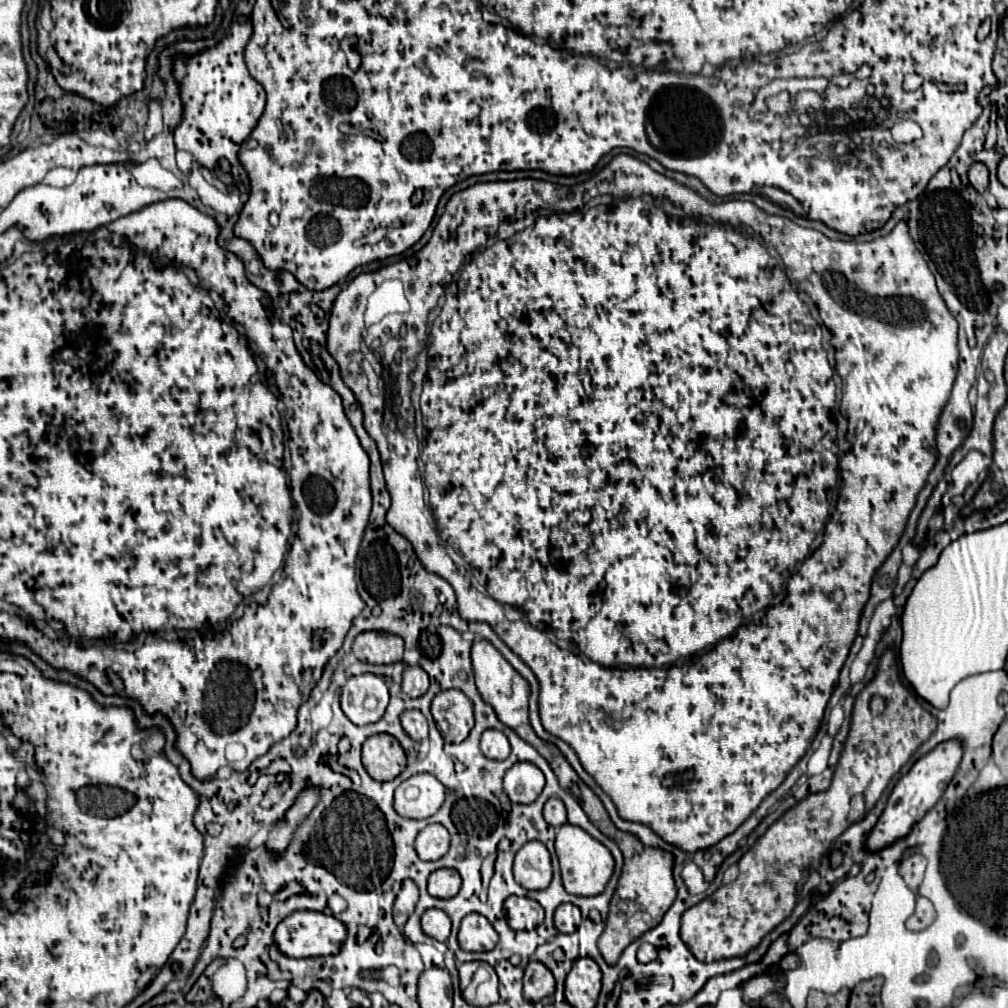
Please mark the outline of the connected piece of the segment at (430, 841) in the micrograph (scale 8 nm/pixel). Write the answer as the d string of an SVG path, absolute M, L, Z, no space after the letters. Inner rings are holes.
M439 823L427 825L417 835L415 849L417 849L417 855L423 861L437 861L437 859L441 859L447 853L447 849L449 849L449 831L443 825L439 825Z

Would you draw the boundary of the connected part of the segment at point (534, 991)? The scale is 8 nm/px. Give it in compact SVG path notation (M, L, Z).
M529 959L529 965L525 967L525 977L523 977L523 997L531 1003L537 1003L543 997L549 997L553 993L555 993L553 973L541 961Z

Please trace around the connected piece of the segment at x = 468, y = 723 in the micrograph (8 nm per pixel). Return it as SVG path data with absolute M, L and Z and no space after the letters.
M459 689L437 693L431 703L431 713L437 723L443 719L449 723L449 733L445 735L447 743L461 743L473 729L473 705Z

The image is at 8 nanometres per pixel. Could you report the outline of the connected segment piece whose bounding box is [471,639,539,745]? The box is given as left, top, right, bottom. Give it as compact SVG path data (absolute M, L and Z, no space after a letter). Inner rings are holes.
M481 639L473 645L471 659L473 659L473 669L475 669L475 683L477 683L481 697L495 709L495 713L507 727L511 727L521 739L525 739L527 743L533 745L535 739L539 739L539 737L535 735L535 731L531 731L531 723L529 723L529 693L531 693L529 683L485 639Z

